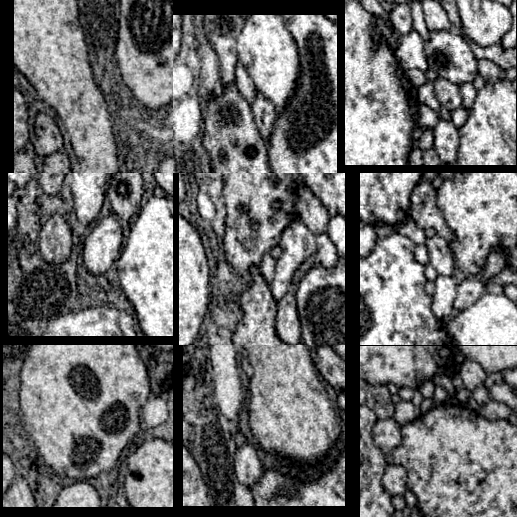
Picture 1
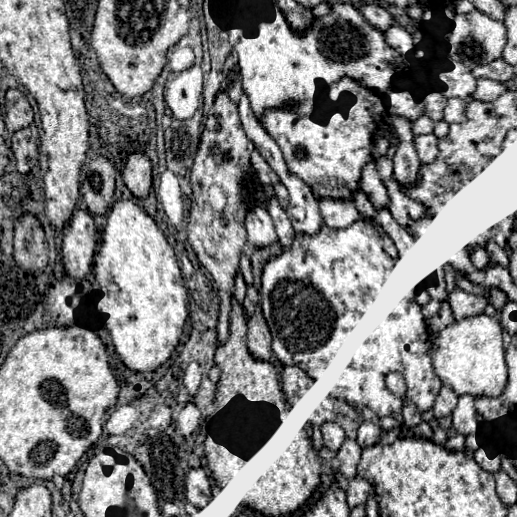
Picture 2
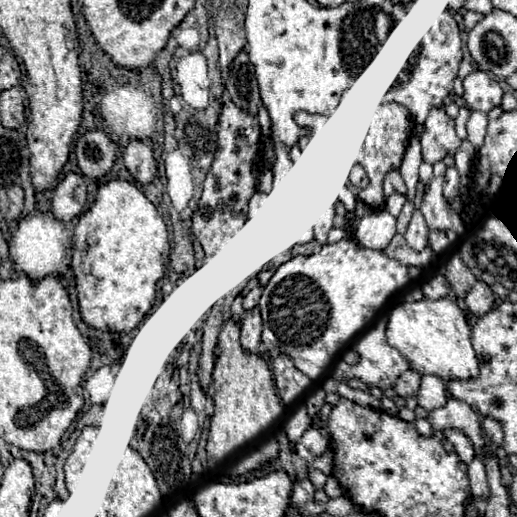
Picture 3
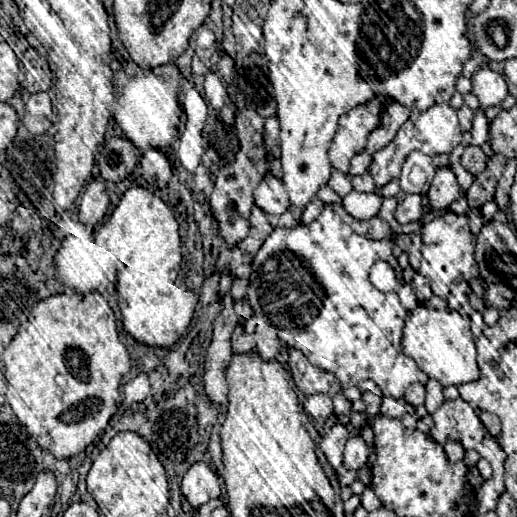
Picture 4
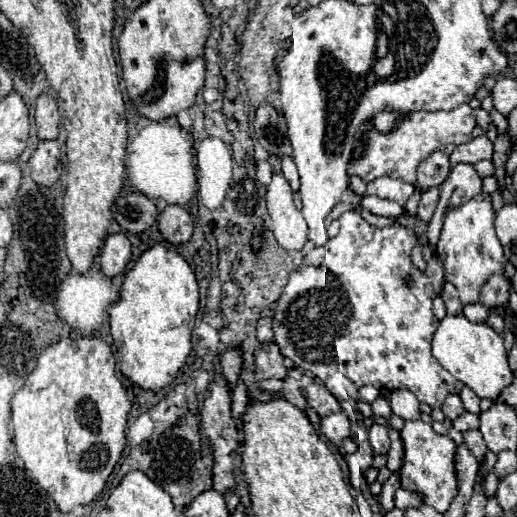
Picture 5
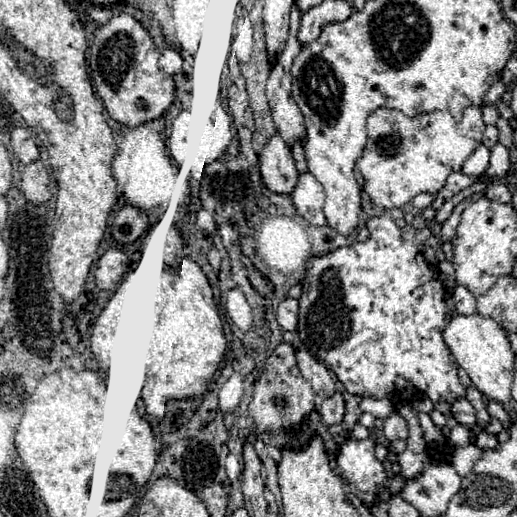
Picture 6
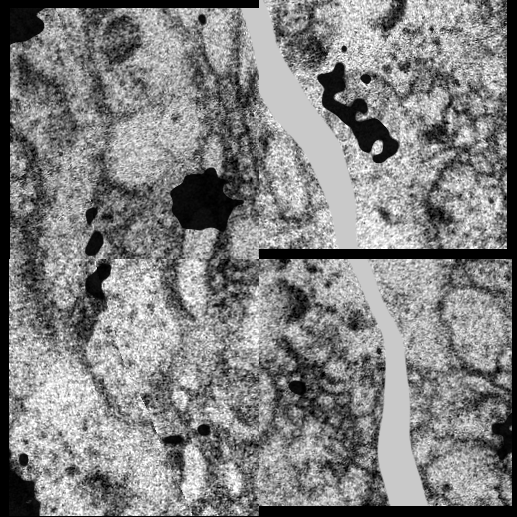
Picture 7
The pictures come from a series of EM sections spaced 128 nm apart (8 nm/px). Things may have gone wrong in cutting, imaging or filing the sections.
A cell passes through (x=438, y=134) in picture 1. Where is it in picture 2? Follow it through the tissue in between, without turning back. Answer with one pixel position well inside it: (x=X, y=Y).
(x=428, y=150)

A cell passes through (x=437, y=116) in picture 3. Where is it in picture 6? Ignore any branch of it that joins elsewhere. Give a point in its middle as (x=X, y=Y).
(x=414, y=157)

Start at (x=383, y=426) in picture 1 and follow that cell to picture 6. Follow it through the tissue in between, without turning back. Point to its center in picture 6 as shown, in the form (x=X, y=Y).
(x=356, y=466)

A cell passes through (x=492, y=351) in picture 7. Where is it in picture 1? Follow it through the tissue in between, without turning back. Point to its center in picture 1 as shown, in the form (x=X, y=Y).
(x=492, y=333)

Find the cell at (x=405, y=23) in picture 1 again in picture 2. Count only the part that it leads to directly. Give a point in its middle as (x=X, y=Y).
(x=377, y=15)

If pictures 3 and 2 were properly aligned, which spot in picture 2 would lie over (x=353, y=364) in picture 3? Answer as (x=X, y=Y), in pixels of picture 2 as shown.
(x=398, y=396)

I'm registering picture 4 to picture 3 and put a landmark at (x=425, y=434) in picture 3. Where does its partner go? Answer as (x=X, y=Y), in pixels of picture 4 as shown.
(x=454, y=447)

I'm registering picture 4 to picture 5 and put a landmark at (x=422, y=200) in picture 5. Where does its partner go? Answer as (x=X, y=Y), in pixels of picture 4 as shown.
(x=404, y=203)

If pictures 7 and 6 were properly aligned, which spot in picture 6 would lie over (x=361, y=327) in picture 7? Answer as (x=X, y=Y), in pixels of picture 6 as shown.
(x=393, y=350)

